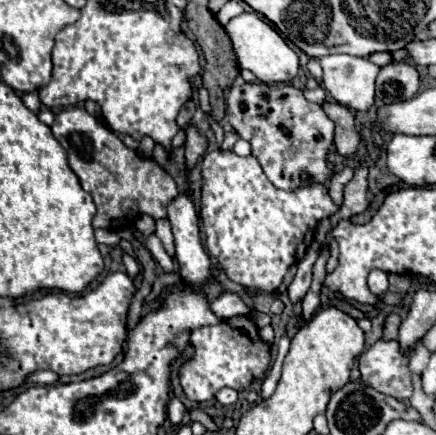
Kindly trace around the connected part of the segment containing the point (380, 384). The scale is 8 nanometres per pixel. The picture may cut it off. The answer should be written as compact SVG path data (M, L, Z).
M378 340L358 358L362 382L374 390L406 400L412 396L412 382L408 370L408 354L400 350L398 342Z

